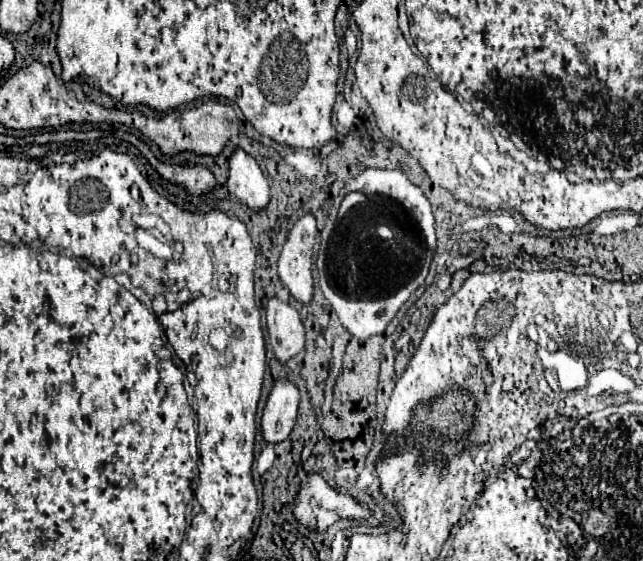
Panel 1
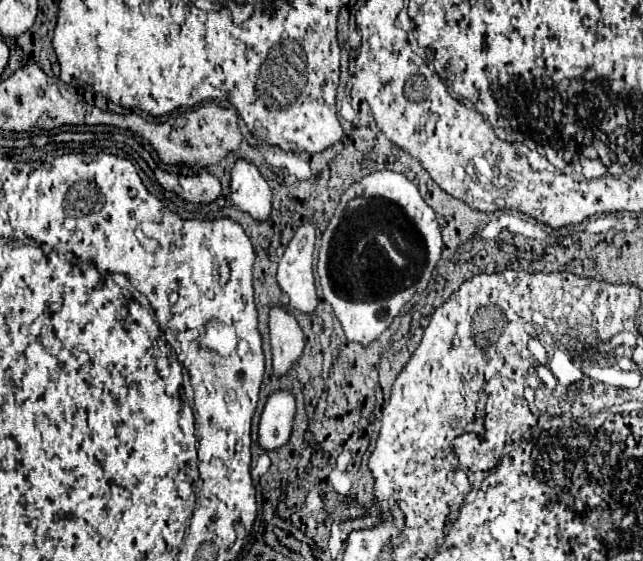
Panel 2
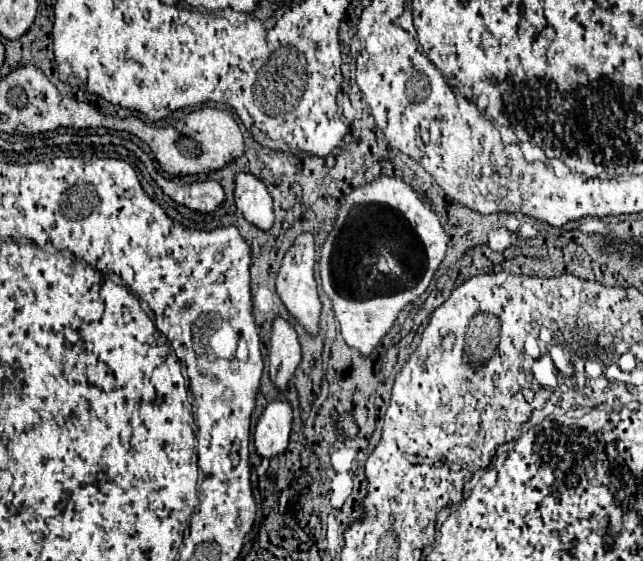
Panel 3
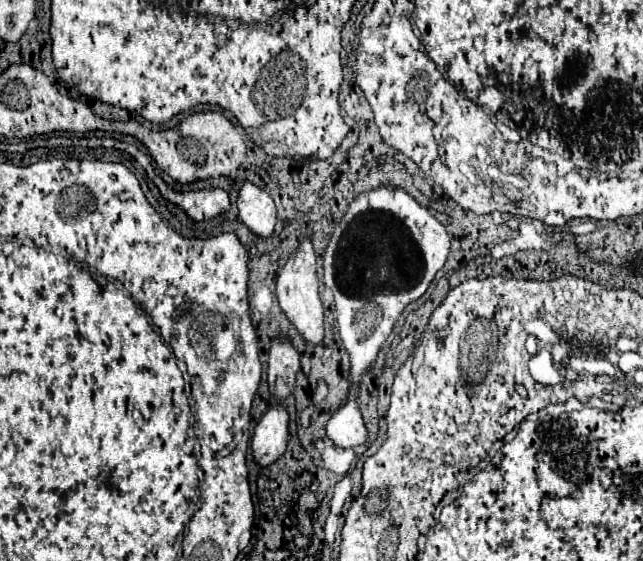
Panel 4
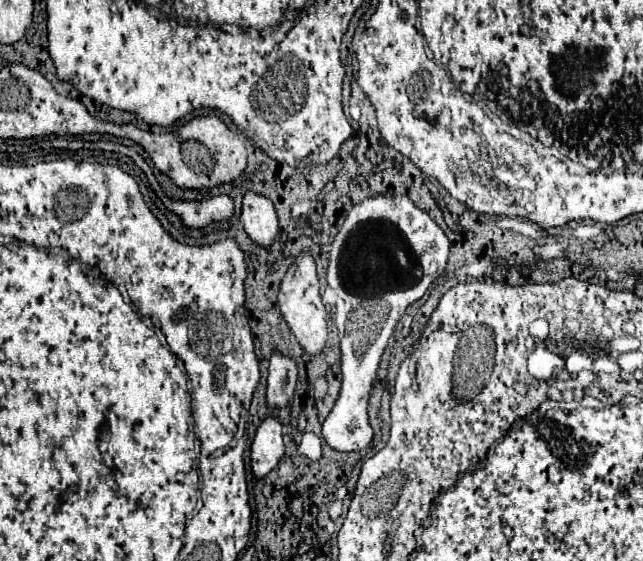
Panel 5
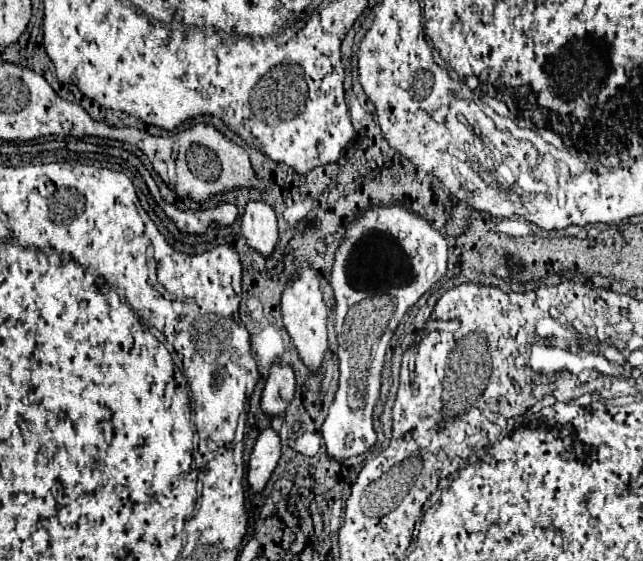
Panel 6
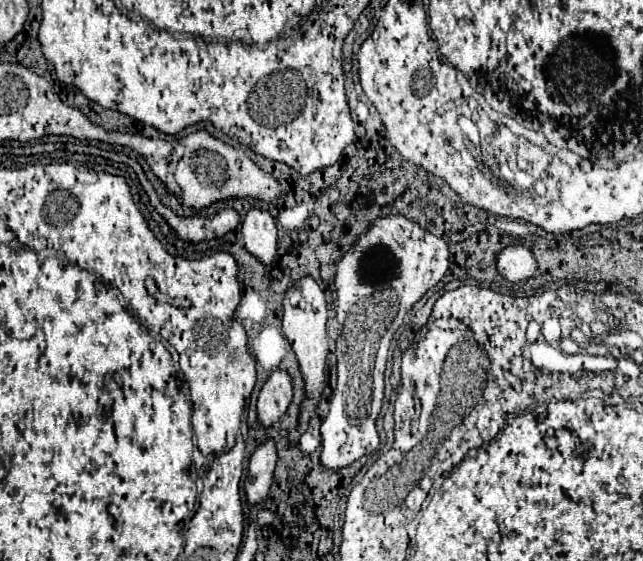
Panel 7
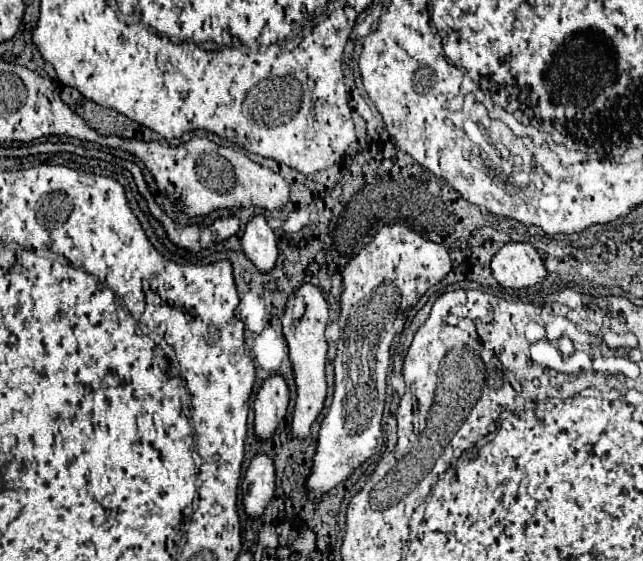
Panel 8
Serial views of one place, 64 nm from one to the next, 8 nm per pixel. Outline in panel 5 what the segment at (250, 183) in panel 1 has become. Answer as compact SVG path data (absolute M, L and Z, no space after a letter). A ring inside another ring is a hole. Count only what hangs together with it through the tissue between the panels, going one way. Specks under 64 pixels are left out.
M248 190L242 198L240 220L248 236L260 246L270 246L278 234L278 216L270 198Z

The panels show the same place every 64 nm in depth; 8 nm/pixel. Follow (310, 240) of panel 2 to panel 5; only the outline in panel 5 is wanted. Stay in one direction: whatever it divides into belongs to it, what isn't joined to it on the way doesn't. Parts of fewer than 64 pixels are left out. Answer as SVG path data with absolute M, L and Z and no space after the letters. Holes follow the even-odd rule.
M304 250L292 266L286 270L282 282L280 282L280 292L278 292L278 304L282 310L284 320L288 322L292 334L298 338L300 346L310 352L318 354L322 352L326 344L326 308L322 304L320 292L318 292L318 276L316 276L316 262L308 250Z

